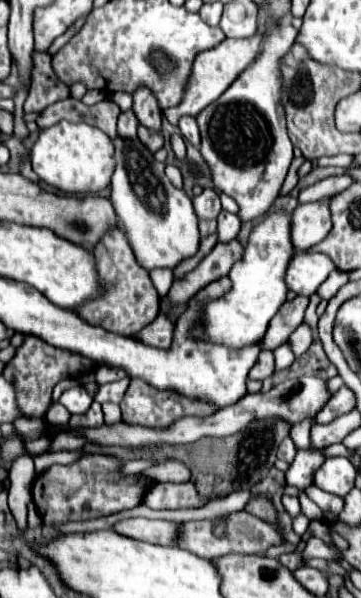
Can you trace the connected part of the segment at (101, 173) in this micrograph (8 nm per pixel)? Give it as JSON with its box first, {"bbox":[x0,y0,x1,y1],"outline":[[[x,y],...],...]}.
{"bbox":[31,121,113,195],"outline":[[[59,121],[57,125],[43,129],[31,149],[33,171],[47,183],[69,195],[95,193],[109,185],[113,173],[113,143],[97,127],[87,123]]]}

